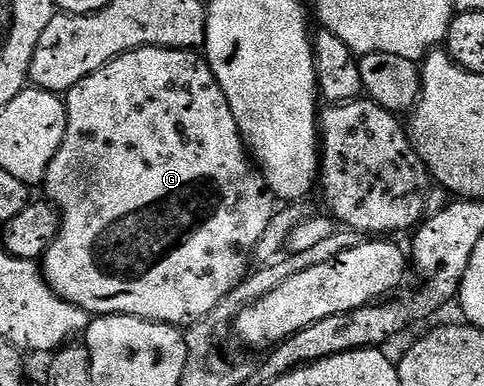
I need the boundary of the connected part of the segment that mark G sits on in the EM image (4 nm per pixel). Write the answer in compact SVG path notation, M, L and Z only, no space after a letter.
M138 47L135 51L118 55L101 69L87 75L80 83L73 85L66 92L65 102L65 137L45 174L46 198L58 211L61 220L59 236L55 238L53 245L49 245L41 260L43 277L51 287L51 292L66 303L80 307L91 317L132 315L138 319L148 319L150 323L167 323L180 329L206 320L248 276L249 256L277 210L276 200L263 182L262 174L249 158L243 136L237 129L237 121L229 109L229 101L225 93L221 93L221 85L217 85L217 77L213 77L206 58L195 51L178 51L172 47Z

